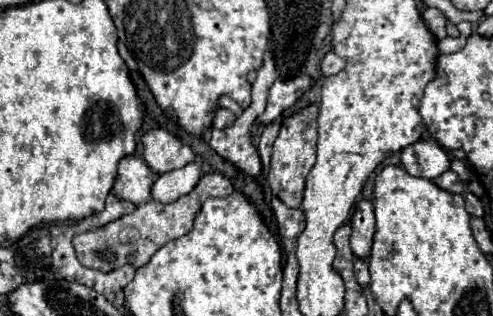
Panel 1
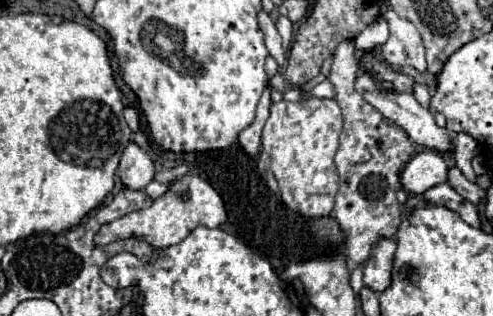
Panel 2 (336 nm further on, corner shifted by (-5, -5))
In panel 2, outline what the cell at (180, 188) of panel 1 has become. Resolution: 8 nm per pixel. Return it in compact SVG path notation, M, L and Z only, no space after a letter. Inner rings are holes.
M153 180L151 184L147 184L147 188L145 188L145 192L149 194L149 198L151 200L157 200L157 198L161 198L165 192L169 192L169 188L171 188L171 184L169 182L157 182L157 180Z

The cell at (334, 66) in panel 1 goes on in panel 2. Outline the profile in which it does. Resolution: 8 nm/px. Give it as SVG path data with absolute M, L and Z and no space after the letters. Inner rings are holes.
M389 10L385 14L387 22L389 22L389 40L381 46L381 56L387 64L391 66L413 66L419 72L427 70L427 62L425 62L425 46L421 42L421 36L417 32L417 28L397 16L393 10Z

